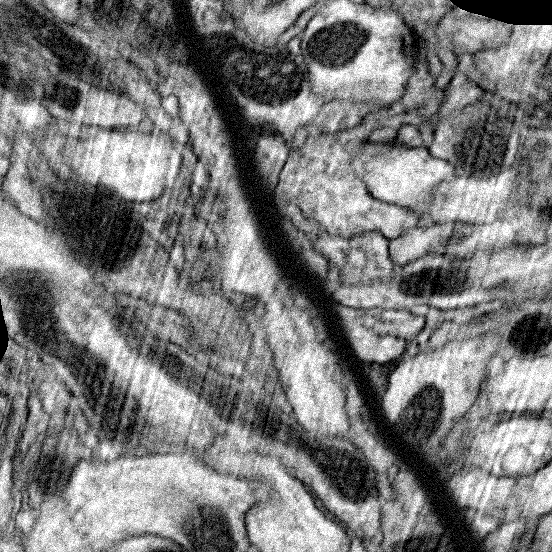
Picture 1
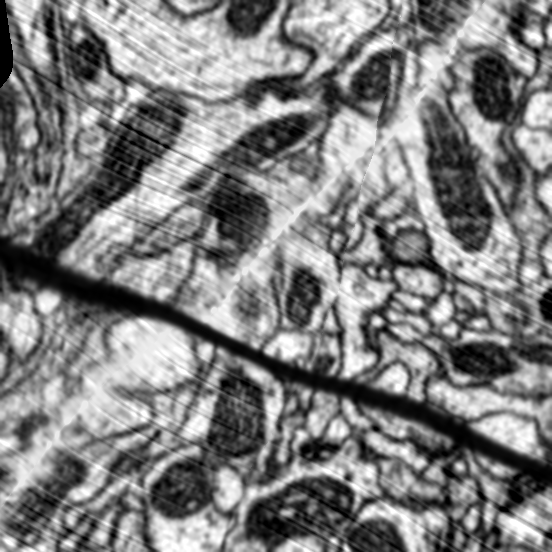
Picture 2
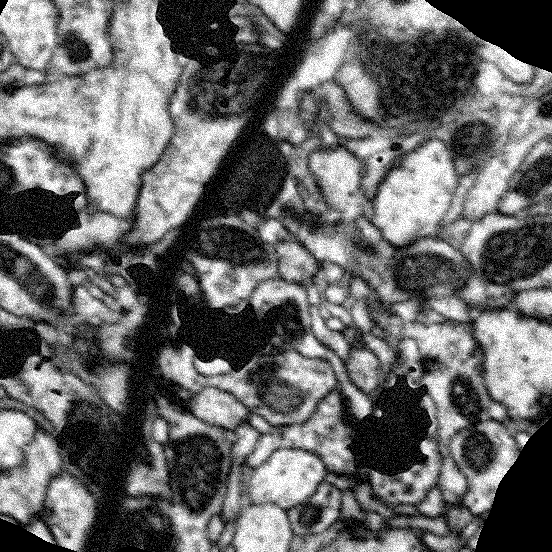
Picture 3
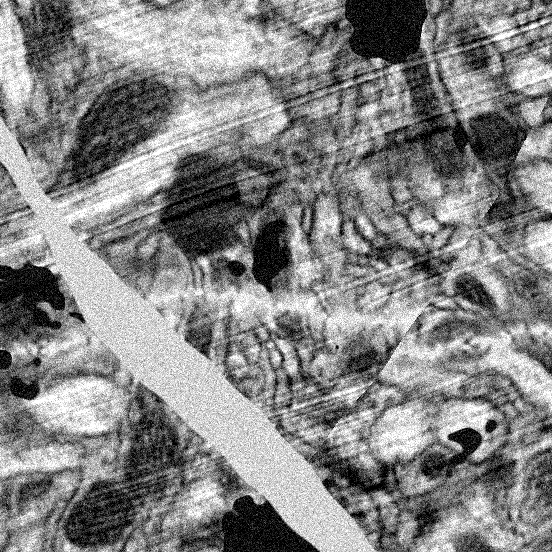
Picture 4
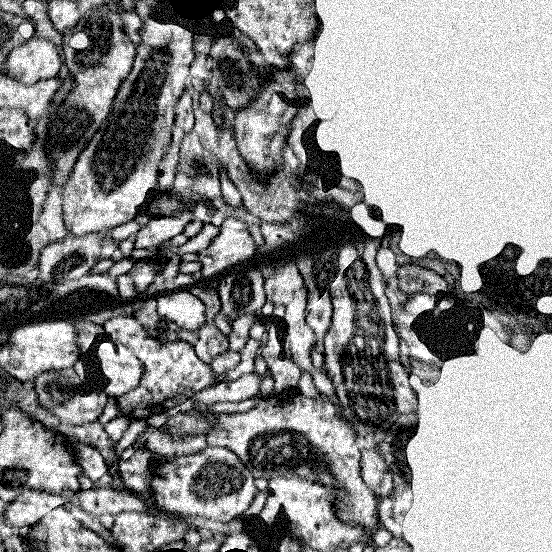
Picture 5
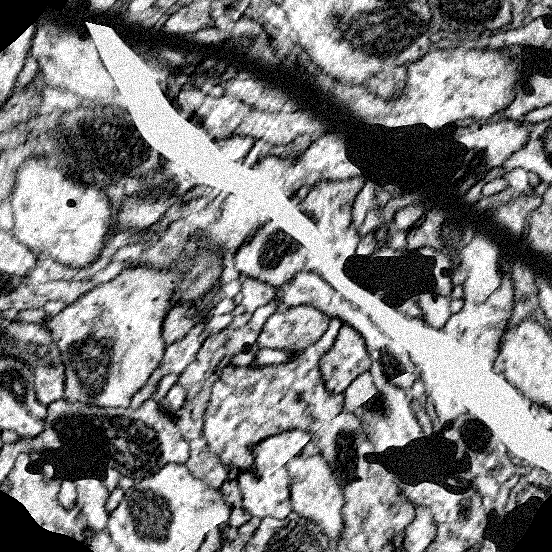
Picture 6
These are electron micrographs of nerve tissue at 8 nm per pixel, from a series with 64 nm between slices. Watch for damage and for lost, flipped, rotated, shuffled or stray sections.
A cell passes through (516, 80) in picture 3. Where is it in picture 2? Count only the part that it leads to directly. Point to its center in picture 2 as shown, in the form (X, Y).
(13, 315)

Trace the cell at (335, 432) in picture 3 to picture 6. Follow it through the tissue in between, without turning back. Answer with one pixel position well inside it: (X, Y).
(239, 416)

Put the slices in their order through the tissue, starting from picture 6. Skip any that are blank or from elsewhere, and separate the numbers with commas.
6, 1, 2, 5, 4, 3

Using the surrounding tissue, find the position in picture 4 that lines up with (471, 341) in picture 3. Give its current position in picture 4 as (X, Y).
(193, 519)

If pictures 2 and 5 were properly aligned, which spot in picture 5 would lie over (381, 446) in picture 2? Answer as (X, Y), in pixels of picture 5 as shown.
(222, 397)

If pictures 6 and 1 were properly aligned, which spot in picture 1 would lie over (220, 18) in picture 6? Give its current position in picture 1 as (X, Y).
(73, 403)

